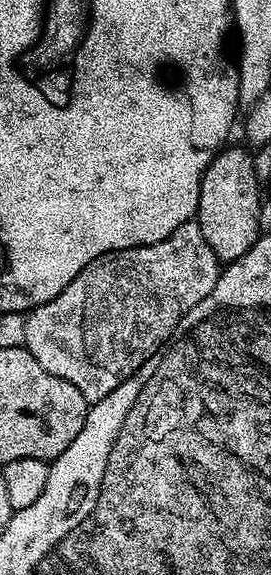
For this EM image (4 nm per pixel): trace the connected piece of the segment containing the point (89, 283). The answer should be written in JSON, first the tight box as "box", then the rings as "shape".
{"box":[24,220,222,404],"shape":[[[196,220],[175,228],[175,232],[171,236],[167,236],[167,240],[162,242],[104,254],[95,260],[91,260],[91,264],[87,264],[87,268],[83,268],[83,272],[79,272],[79,276],[75,276],[75,280],[71,280],[71,284],[67,284],[67,288],[63,288],[63,292],[59,292],[59,296],[55,296],[55,300],[47,300],[47,304],[28,311],[25,319],[24,347],[39,360],[43,368],[52,376],[62,377],[63,380],[67,380],[68,383],[79,388],[89,404],[98,402],[111,392],[115,392],[115,388],[122,386],[160,346],[164,346],[169,341],[169,336],[179,324],[179,320],[183,320],[183,316],[187,312],[191,312],[191,308],[195,308],[195,304],[199,304],[199,300],[203,300],[203,296],[207,296],[207,292],[211,292],[211,288],[215,288],[222,269],[222,263],[217,261],[215,252],[211,252],[211,244],[207,244],[207,240],[203,240],[203,232]]]}

